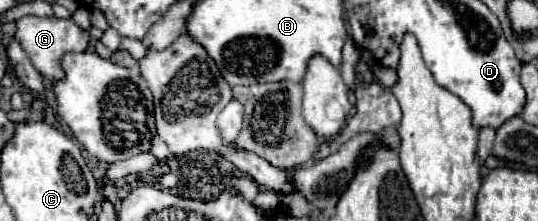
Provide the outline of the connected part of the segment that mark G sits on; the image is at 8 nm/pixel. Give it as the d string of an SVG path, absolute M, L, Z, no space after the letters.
M24 16L16 22L16 42L24 48L28 58L32 60L34 68L48 80L56 82L64 78L64 68L62 68L62 56L68 52L84 52L90 44L90 34L82 30L72 18L40 18L40 16Z

